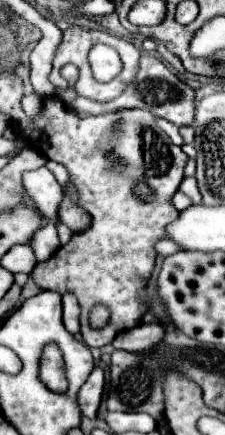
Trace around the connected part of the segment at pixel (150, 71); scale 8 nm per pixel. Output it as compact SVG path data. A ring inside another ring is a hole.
M142 53L140 69L138 69L134 81L126 87L126 91L120 97L106 103L106 111L114 111L114 109L146 109L156 117L162 117L166 121L176 123L178 127L192 125L194 107L196 107L194 89L188 87L186 83L182 83L160 59L156 59L150 53Z

